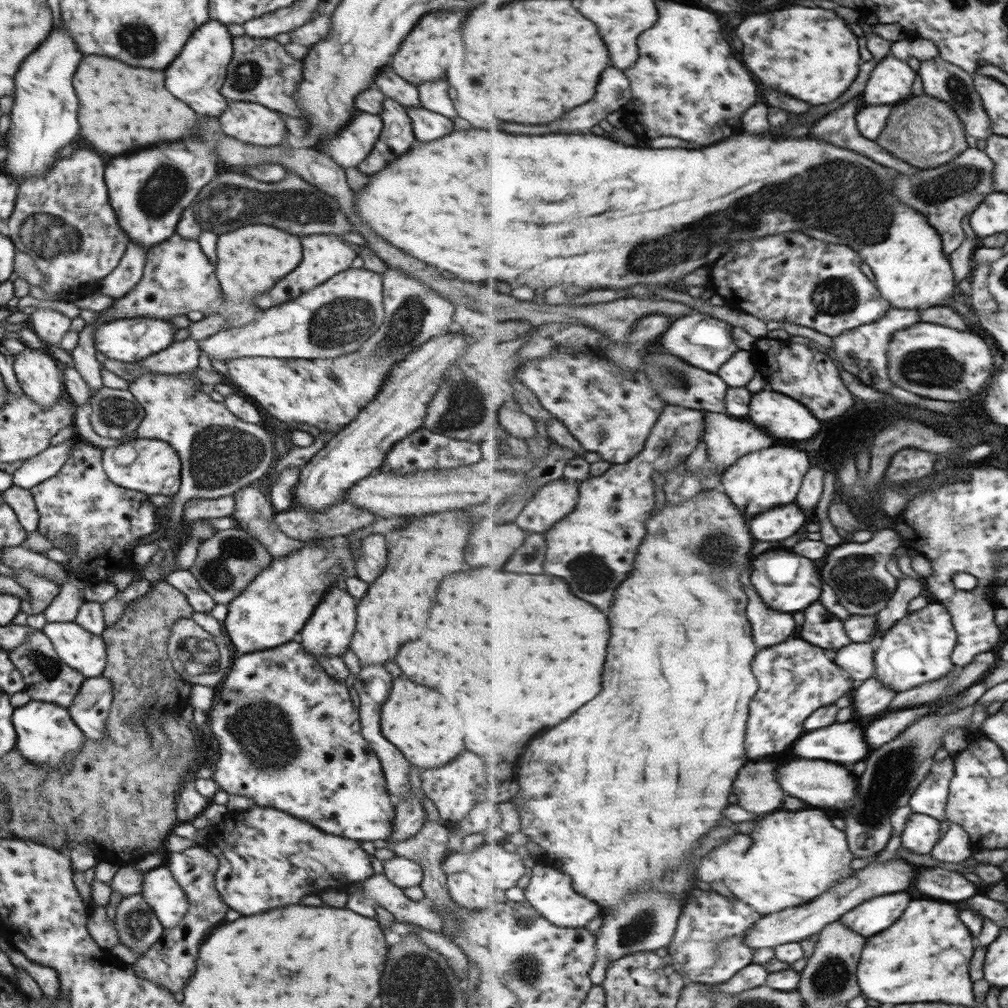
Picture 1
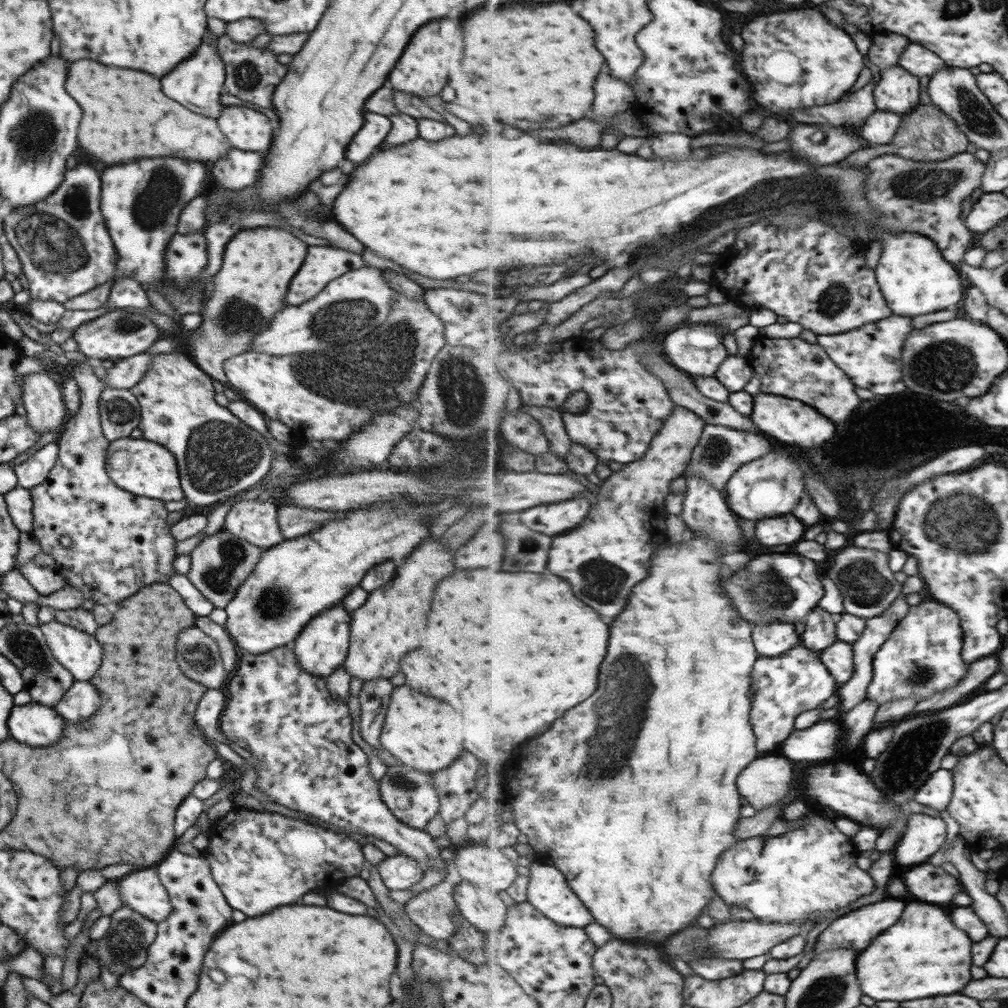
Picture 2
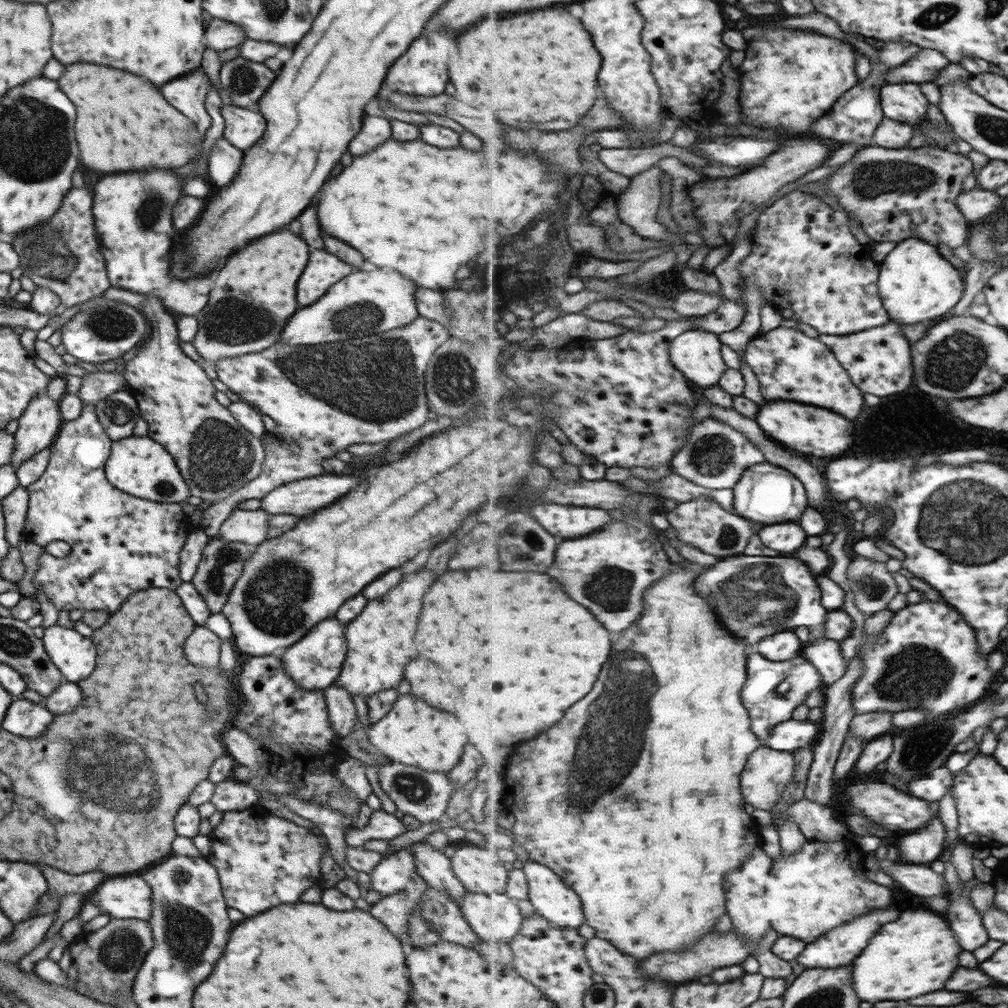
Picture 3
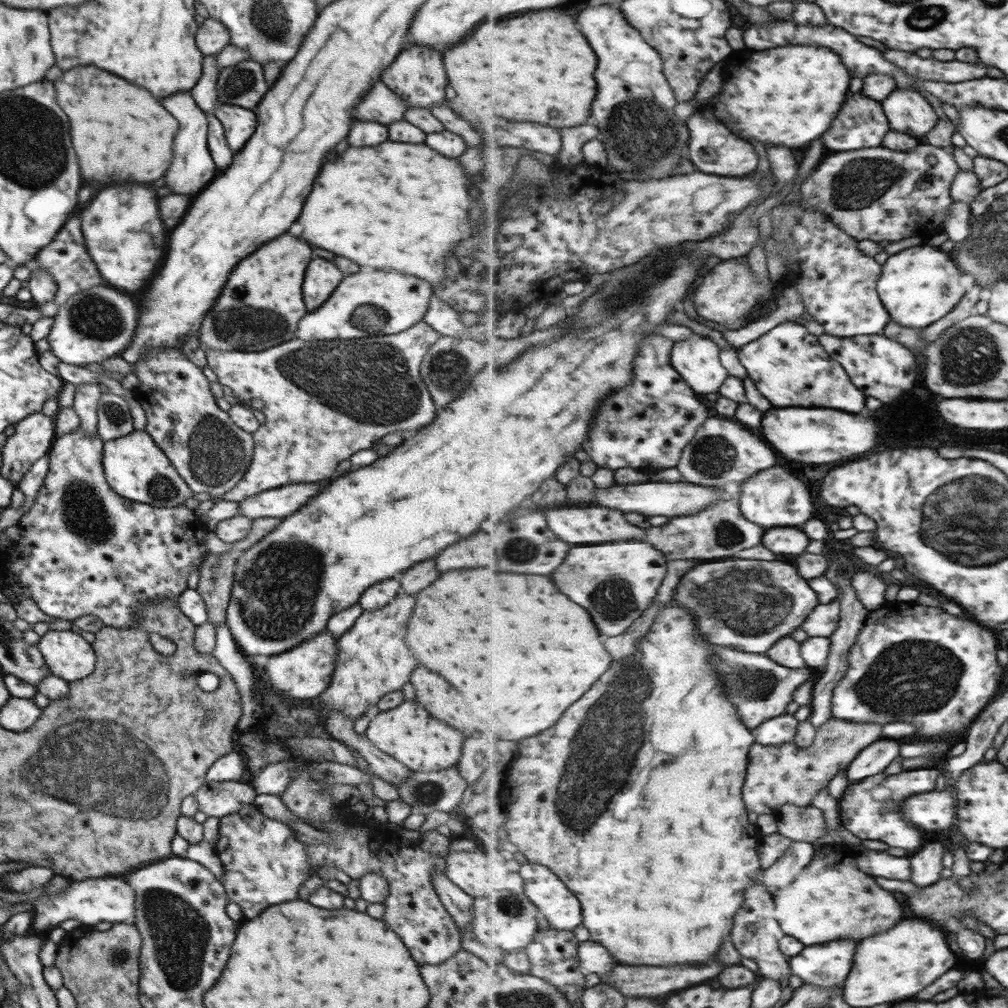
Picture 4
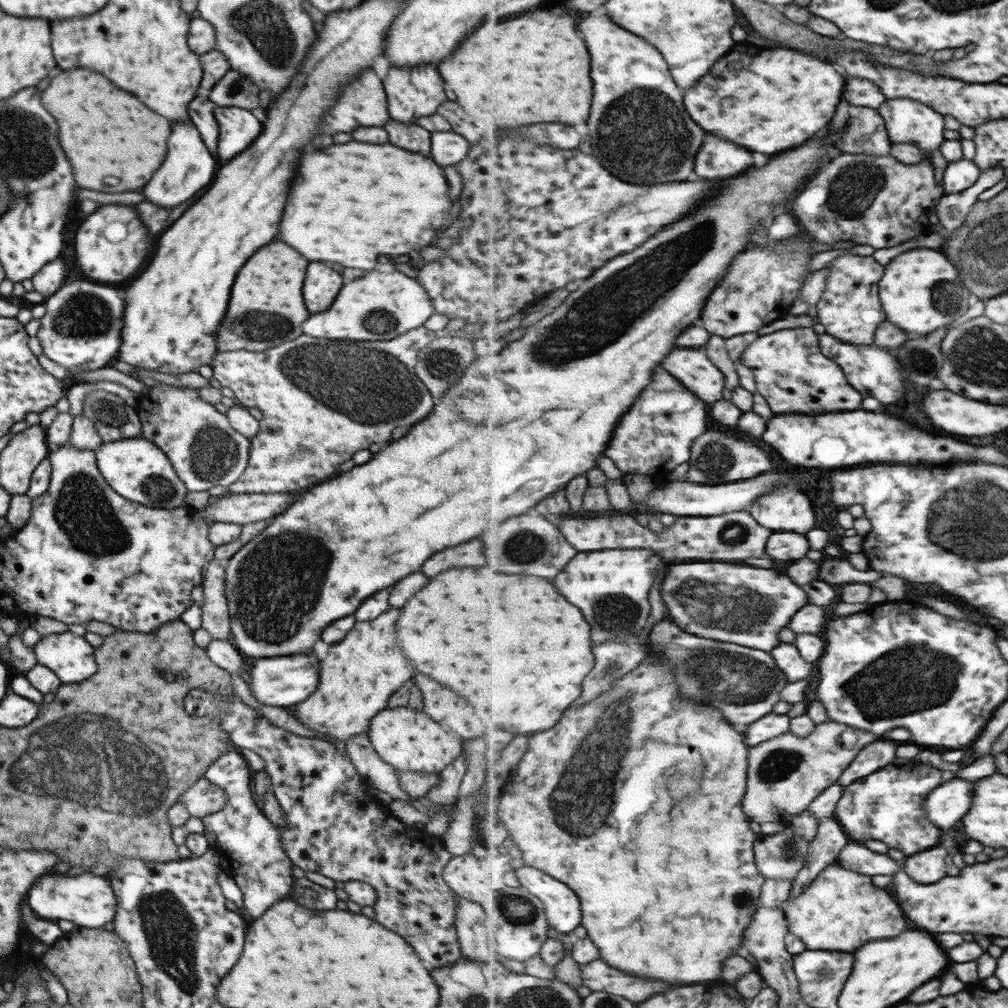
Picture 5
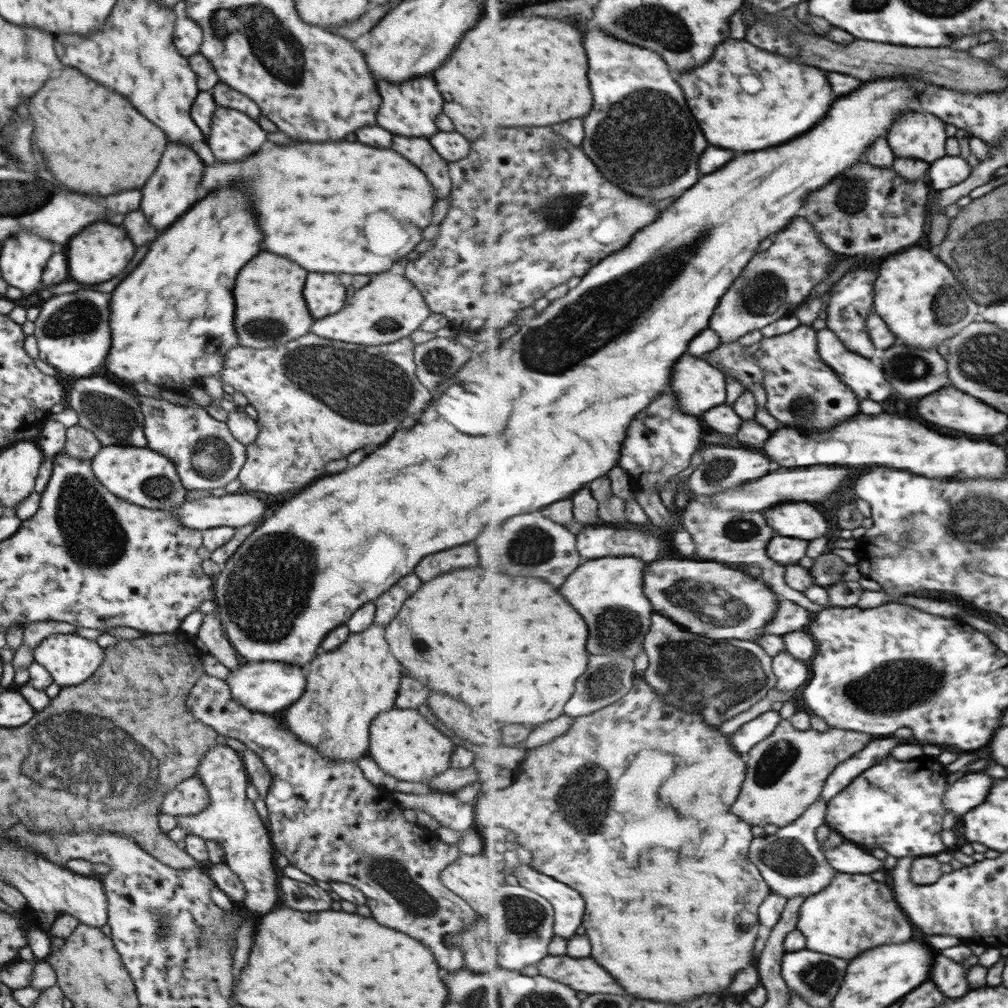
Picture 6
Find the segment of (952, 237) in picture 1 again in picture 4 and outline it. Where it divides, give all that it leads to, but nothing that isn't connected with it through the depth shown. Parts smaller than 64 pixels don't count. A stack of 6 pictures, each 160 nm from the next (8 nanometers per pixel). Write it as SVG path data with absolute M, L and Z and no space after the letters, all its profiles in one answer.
M924 141L919 146L916 146L913 150L907 152L901 152L896 150L891 150L890 148L884 146L878 146L875 148L860 148L857 150L848 150L848 151L836 151L831 152L824 157L825 162L819 164L818 168L814 173L804 180L804 183L801 185L802 190L802 203L804 207L807 207L807 210L815 210L815 212L823 212L823 214L831 215L831 220L847 231L850 236L853 236L855 240L870 240L875 243L888 241L897 242L897 240L903 240L904 238L913 238L919 236L925 240L925 236L928 236L930 233L943 232L943 223L947 219L947 213L949 213L949 208L954 204L954 198L951 196L951 189L954 186L954 180L958 177L959 171L962 168L959 166L959 163L956 161L955 155L952 150L946 148L935 146Z

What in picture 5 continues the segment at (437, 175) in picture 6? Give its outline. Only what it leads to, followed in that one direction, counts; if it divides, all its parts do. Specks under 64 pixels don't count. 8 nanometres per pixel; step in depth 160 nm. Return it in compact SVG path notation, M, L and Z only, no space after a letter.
M389 120L385 126L385 132L389 136L389 142L393 146L411 150L411 152L421 152L429 156L429 136L423 128L415 124L401 124L395 120Z

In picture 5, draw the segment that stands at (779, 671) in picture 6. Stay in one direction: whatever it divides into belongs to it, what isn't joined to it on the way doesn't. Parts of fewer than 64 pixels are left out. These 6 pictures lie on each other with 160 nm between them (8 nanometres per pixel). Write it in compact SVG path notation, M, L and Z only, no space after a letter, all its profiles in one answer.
M781 643L770 653L774 655L776 665L788 676L790 682L807 678L813 670L813 664L802 657L795 643Z

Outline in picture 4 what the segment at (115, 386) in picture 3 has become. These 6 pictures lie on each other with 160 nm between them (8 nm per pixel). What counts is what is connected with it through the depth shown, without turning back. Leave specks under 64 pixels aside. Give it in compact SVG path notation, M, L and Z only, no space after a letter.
M98 383L76 385L72 402L72 409L80 420L79 428L90 435L96 434L96 406L101 392Z

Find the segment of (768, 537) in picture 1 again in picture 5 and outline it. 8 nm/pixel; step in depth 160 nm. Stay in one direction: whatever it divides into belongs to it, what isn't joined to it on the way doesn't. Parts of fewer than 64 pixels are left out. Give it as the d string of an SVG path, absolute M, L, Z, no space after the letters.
M777 532L769 538L767 552L777 560L801 560L811 550L807 536L795 532Z

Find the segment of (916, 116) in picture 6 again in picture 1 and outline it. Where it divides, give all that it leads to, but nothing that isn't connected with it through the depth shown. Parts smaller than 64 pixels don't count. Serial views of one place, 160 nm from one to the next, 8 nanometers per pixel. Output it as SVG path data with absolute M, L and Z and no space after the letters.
M885 56L871 74L865 90L865 100L869 104L893 107L913 96L910 92L918 78L919 74L903 59Z

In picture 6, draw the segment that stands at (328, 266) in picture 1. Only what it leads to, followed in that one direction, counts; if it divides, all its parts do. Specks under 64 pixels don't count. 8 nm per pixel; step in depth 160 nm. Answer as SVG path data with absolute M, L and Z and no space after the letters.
M307 274L303 286L303 298L311 318L323 318L339 310L345 302L345 290L339 284L337 274Z

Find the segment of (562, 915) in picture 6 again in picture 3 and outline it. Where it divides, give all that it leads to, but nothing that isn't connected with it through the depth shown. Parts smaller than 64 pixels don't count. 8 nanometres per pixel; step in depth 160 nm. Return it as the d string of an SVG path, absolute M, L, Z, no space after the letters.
M519 858L517 862L526 872L530 896L528 900L535 908L535 912L556 927L579 929L586 923L586 914L583 912L583 904L581 904L581 898L577 896L577 891L569 886L551 867L528 858Z

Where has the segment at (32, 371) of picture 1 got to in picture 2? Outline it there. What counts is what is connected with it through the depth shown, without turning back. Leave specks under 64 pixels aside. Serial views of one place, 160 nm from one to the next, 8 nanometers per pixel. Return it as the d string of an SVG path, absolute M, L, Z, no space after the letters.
M30 373L22 376L20 399L26 410L27 424L40 436L61 426L67 418L59 384L46 373Z

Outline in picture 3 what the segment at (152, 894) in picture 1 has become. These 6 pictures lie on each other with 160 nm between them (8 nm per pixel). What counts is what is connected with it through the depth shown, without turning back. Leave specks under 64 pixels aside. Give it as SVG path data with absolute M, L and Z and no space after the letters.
M138 875L108 876L86 894L84 903L97 905L110 918L147 921L151 916L151 889Z

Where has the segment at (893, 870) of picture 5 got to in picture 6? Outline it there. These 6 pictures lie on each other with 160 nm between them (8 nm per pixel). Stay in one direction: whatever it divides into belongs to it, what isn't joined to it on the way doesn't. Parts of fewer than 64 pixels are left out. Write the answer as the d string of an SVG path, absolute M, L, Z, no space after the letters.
M843 844L835 848L823 848L828 861L839 872L849 874L871 874L877 870L883 870L883 862L879 858L873 858L869 852L857 848L855 844Z

